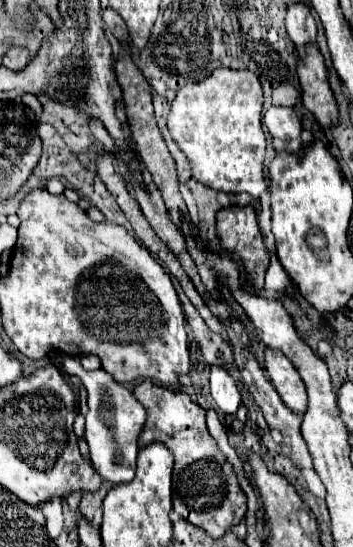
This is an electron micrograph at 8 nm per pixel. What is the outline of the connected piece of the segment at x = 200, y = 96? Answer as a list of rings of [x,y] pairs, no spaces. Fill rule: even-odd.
[[[217,69],[199,83],[189,83],[179,89],[167,127],[179,149],[187,155],[193,177],[225,193],[249,193],[255,199],[267,189],[263,177],[265,135],[261,129],[263,91],[255,73]]]

